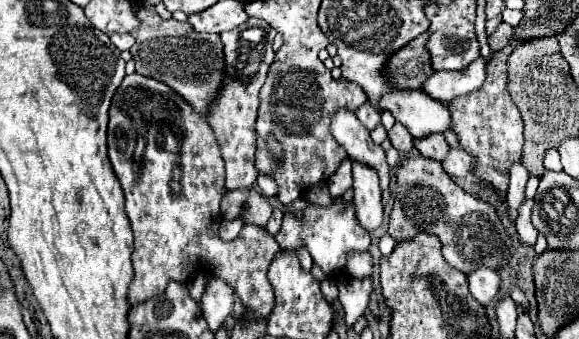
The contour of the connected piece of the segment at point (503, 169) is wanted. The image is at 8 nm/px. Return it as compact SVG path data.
M504 48L488 60L488 76L484 86L478 92L470 92L464 98L450 102L452 112L452 130L458 134L460 144L466 152L476 156L476 176L480 180L490 182L498 194L506 194L508 190L508 170L512 162L522 158L522 116L518 106L510 100L506 90L506 60L510 48Z

